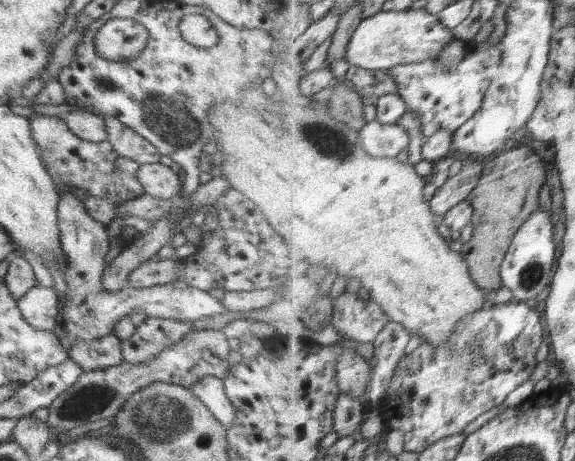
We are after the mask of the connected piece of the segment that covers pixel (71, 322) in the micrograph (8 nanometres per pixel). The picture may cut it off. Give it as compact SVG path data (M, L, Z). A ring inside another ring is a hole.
M74 186L59 187L60 197L57 208L58 230L61 234L61 247L67 254L69 266L64 270L65 281L69 286L69 292L61 297L60 308L62 310L66 337L72 346L78 340L94 340L104 338L114 333L120 320L136 312L146 314L148 317L168 318L171 321L192 322L200 317L212 317L212 315L232 316L219 301L208 291L200 290L191 284L187 284L175 277L174 282L157 284L148 288L134 288L129 281L118 292L106 292L101 281L103 275L104 256L110 250L110 239L107 226L88 215L82 203L83 197Z

